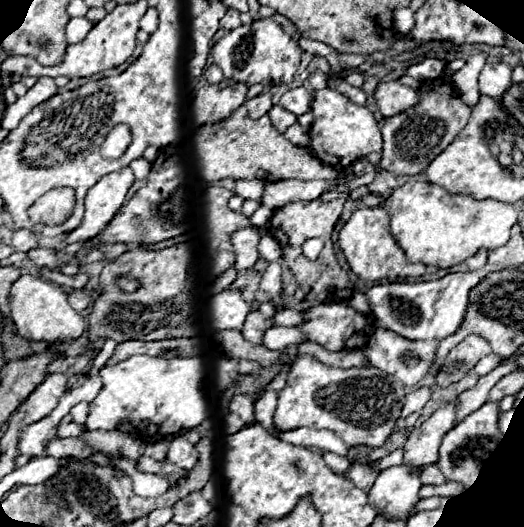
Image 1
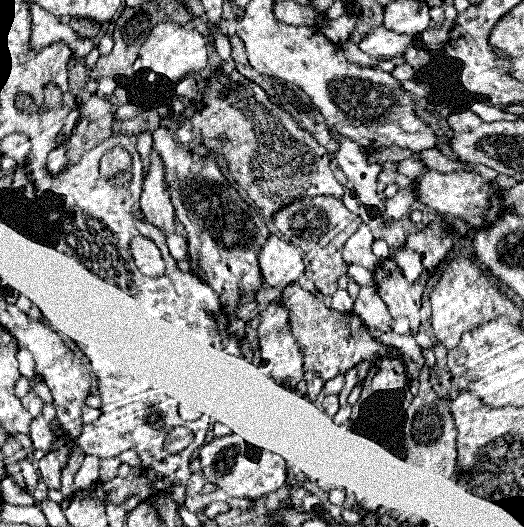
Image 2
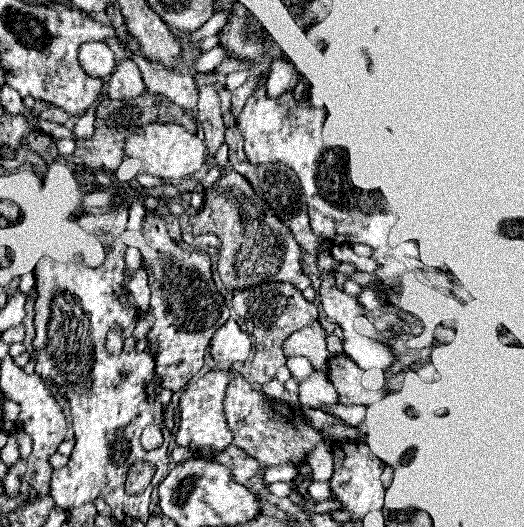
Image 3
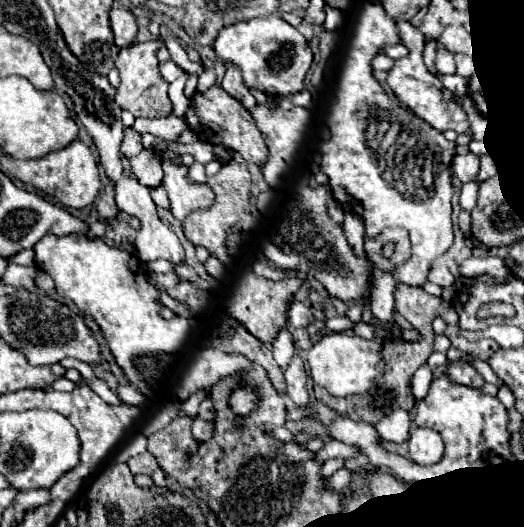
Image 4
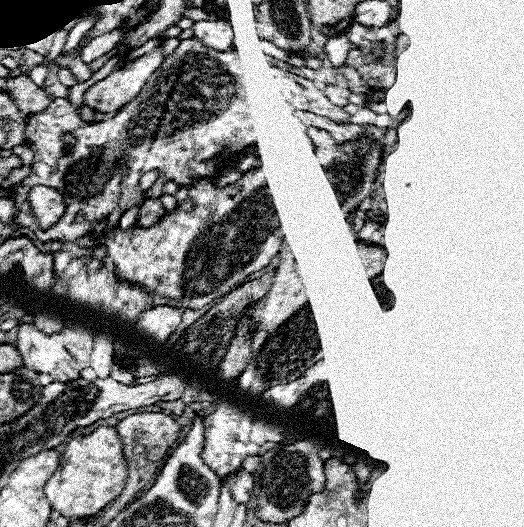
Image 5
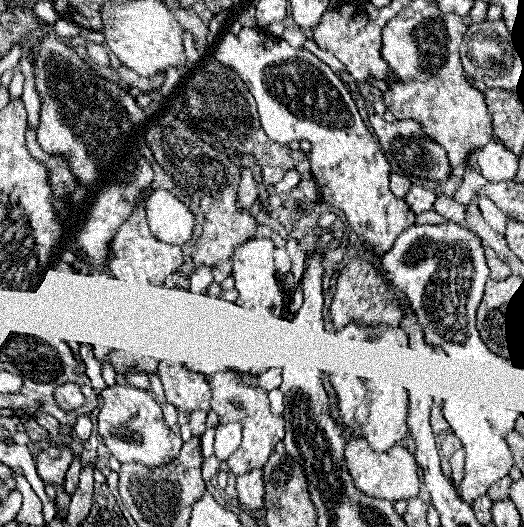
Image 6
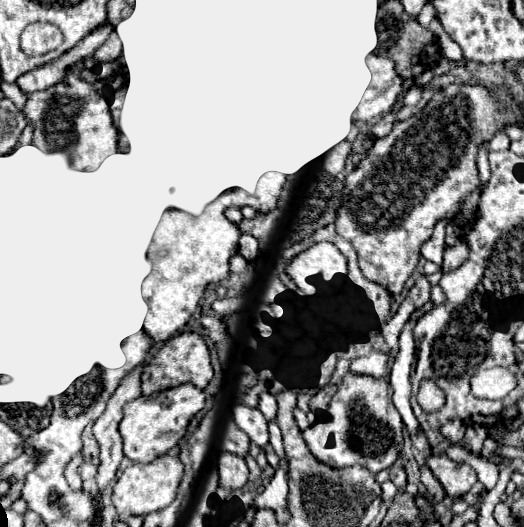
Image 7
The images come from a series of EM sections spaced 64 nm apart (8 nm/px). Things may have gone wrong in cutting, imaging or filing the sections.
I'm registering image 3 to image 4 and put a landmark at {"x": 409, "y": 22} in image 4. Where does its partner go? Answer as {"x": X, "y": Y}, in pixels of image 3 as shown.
{"x": 34, "y": 492}

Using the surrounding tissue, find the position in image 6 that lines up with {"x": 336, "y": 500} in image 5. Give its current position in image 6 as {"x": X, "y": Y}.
{"x": 433, "y": 107}

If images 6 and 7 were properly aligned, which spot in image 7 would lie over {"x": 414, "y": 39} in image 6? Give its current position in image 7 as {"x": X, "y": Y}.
{"x": 73, "y": 109}

